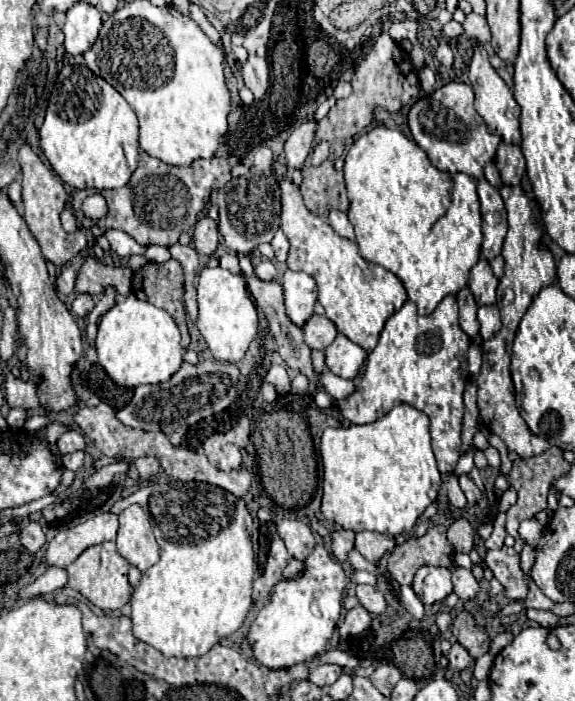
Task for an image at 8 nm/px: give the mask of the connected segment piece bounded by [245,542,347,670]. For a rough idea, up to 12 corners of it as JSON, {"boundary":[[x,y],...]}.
{"boundary":[[323,542],[245,638],[279,670],[327,652],[347,576]]}

